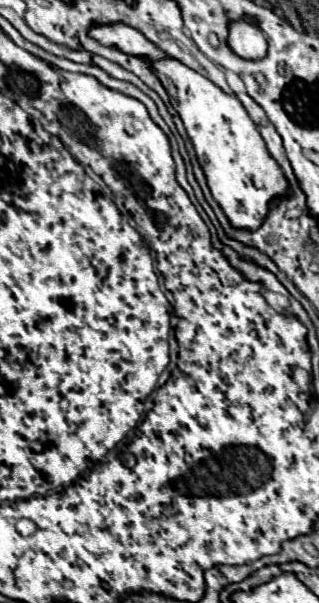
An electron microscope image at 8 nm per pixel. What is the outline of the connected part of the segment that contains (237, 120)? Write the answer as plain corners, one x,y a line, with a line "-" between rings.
121,22
93,24
87,34
103,46
117,48
129,56
147,58
151,62
151,70
161,80
165,90
169,90
171,86
175,88
173,108
185,124
187,136
195,146
197,160
205,170
215,200
221,204
233,226
245,230
259,228
269,212
269,202
277,196
285,196
289,182
283,176
280,166
267,152
259,130
255,130
255,124
241,102
235,96
225,94
199,72
185,68
171,56
165,56
153,42
149,42
131,26
125,26

